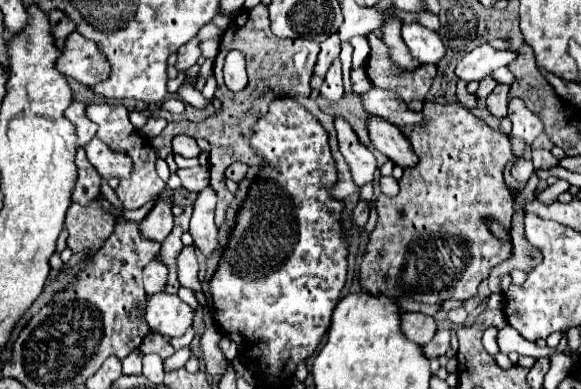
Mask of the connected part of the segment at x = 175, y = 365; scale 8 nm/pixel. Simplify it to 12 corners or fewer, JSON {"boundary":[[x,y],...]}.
{"boundary":[[190,345],[164,360],[169,373],[184,367],[190,359]]}

